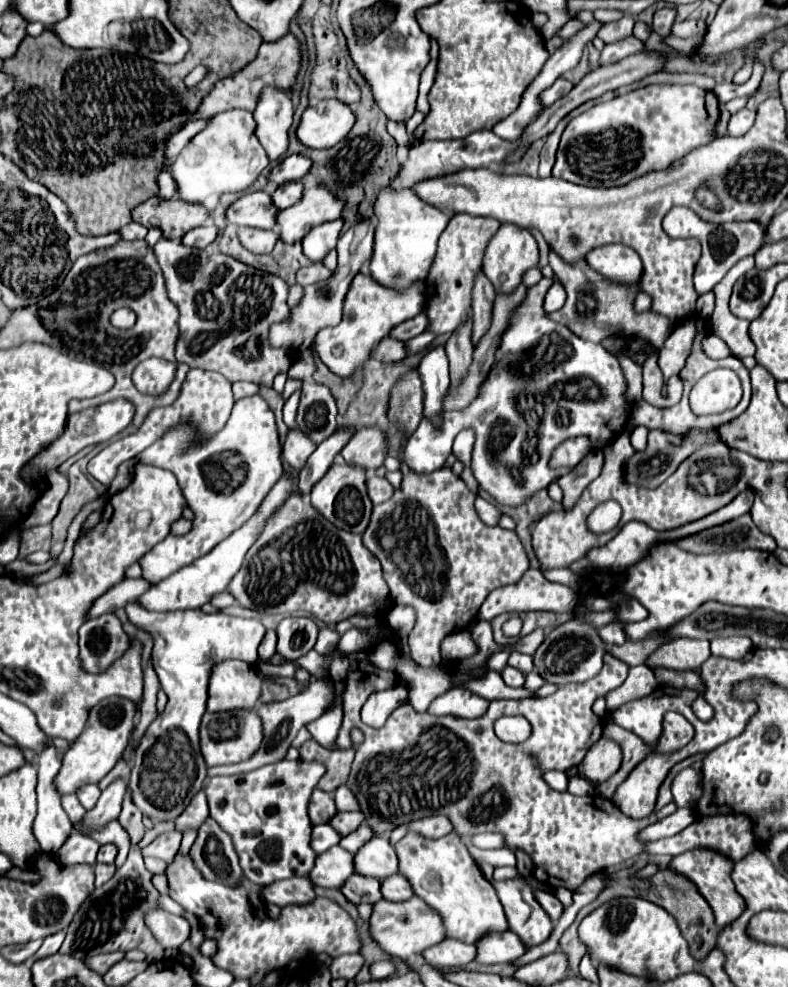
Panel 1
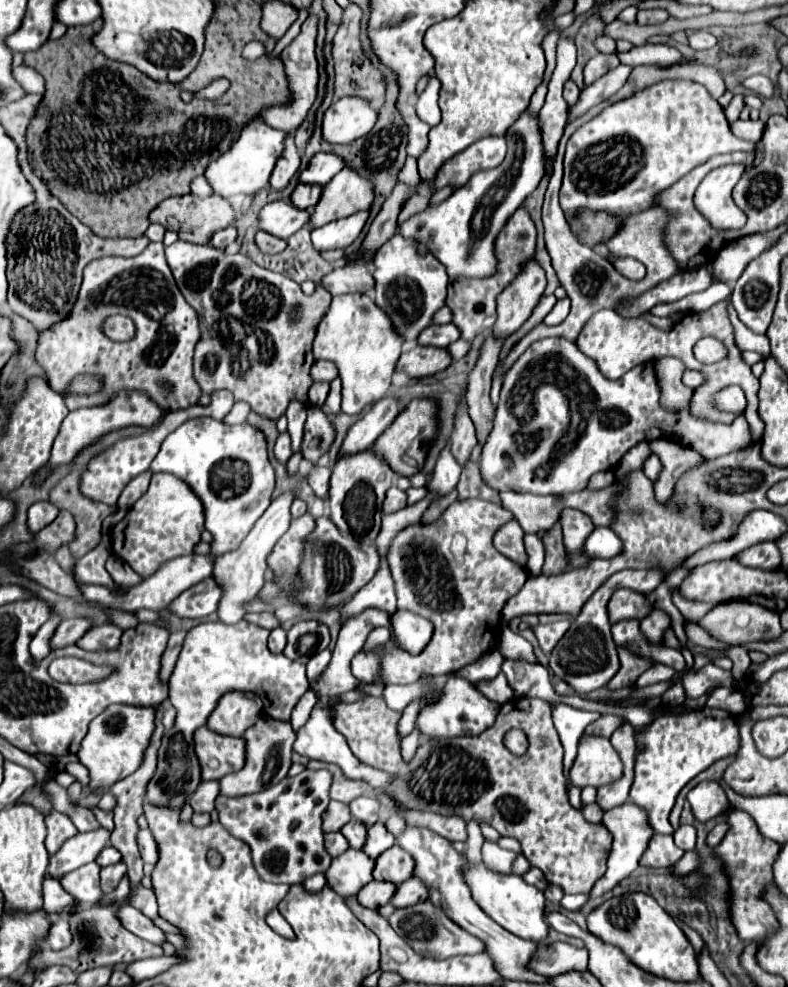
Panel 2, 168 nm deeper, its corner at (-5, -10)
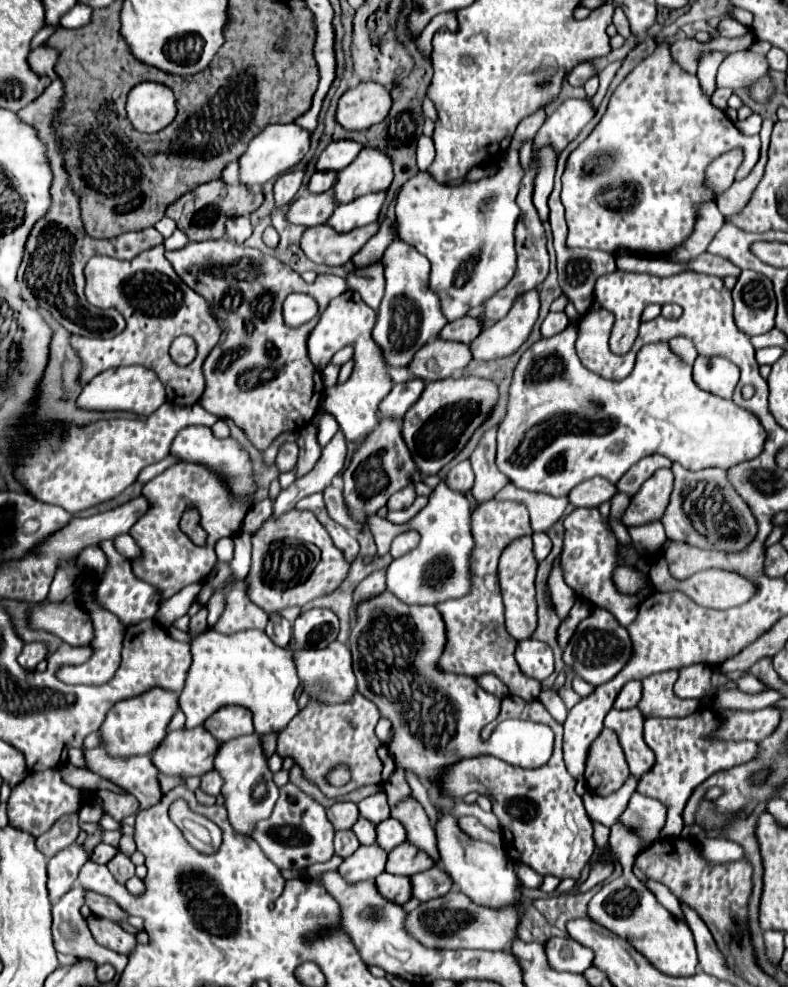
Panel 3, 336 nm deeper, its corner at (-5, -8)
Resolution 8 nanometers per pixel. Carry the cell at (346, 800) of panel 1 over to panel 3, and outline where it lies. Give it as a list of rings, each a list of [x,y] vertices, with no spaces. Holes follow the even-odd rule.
[[[374,793],[358,803],[358,811],[362,817],[366,817],[372,823],[380,823],[386,817],[390,817],[390,809],[386,803],[386,793]]]

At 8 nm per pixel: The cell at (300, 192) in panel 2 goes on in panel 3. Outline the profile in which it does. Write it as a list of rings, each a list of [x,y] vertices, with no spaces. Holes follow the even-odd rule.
[[[316,171],[308,183],[308,191],[310,193],[324,193],[328,189],[332,189],[336,181],[336,173],[328,173],[328,171]]]

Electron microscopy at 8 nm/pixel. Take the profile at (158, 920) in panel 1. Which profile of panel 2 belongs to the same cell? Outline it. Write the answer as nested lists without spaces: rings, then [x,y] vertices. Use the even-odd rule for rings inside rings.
[[[122,905],[118,909],[118,919],[130,933],[134,933],[150,943],[160,945],[164,941],[164,933],[158,927],[154,927],[154,923],[146,915],[142,915],[138,909],[134,909],[130,905]]]

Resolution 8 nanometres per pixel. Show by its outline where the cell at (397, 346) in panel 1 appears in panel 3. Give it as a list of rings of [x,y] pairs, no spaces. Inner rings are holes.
[[[434,339],[426,343],[422,349],[418,349],[418,353],[408,365],[408,371],[414,377],[430,383],[430,381],[458,375],[460,371],[466,369],[470,359],[472,355],[470,355],[468,345]]]

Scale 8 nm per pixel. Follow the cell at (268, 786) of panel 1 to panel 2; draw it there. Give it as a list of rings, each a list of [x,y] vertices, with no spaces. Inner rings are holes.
[[[308,771],[300,775],[284,777],[278,785],[268,787],[266,791],[244,795],[244,797],[226,797],[218,795],[216,809],[220,813],[220,823],[238,839],[246,841],[252,849],[254,869],[264,881],[296,885],[314,873],[324,873],[332,857],[324,847],[322,831],[322,813],[328,807],[328,789],[332,777],[328,771]]]

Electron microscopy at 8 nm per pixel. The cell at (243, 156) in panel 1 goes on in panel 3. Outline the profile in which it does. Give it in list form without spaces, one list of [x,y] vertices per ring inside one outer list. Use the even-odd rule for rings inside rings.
[[[288,123],[288,125],[268,125],[264,127],[248,145],[246,153],[238,157],[240,165],[240,183],[252,191],[258,191],[266,181],[276,179],[278,175],[292,169],[310,149],[310,131]]]

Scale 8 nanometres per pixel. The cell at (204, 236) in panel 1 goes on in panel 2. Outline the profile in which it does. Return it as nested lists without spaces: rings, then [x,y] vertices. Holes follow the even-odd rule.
[[[228,227],[228,229],[222,229],[222,231],[216,231],[210,239],[210,245],[216,247],[216,249],[226,249],[232,241],[236,241],[236,227]]]

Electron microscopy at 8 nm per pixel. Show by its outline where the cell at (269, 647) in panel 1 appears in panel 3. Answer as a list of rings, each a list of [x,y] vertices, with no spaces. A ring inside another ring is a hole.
[[[270,615],[268,619],[268,625],[266,625],[266,635],[278,645],[278,647],[286,647],[290,637],[292,637],[292,625],[290,621],[286,621],[284,617],[280,615]]]

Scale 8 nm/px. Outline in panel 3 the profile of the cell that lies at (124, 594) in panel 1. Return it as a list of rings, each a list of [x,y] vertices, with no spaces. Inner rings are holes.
[[[34,641],[34,643],[28,643],[24,649],[22,649],[22,653],[20,653],[20,657],[18,657],[18,663],[22,663],[26,669],[36,669],[36,665],[42,661],[42,659],[46,659],[46,655],[48,655],[48,643],[40,643],[40,641]]]

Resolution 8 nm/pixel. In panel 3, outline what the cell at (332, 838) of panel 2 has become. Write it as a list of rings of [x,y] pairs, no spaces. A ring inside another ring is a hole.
[[[336,831],[334,849],[336,849],[336,855],[338,855],[338,857],[348,857],[348,855],[352,855],[358,847],[360,847],[360,843],[358,843],[358,839],[354,837],[352,831]]]

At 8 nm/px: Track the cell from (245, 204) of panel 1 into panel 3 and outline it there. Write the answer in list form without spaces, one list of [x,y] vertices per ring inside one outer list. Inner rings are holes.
[[[332,191],[330,193],[304,193],[300,195],[288,209],[286,219],[292,225],[302,225],[302,227],[314,227],[326,223],[326,217],[336,209]]]

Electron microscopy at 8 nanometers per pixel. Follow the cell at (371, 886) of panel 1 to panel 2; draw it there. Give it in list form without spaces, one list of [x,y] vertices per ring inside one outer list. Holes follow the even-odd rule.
[[[370,881],[366,887],[362,887],[362,891],[356,895],[358,901],[368,907],[368,909],[378,909],[382,905],[386,905],[392,897],[394,897],[396,885],[394,883],[386,883],[386,881]]]

